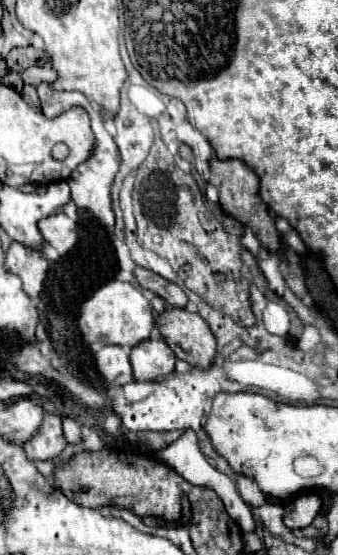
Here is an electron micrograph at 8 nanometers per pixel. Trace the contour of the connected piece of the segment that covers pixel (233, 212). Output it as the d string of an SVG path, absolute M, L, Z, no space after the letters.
M215 153L211 155L211 179L209 183L215 185L219 189L219 203L223 207L223 211L231 217L235 217L237 221L241 221L243 225L249 225L253 229L253 233L259 237L261 245L265 249L269 249L269 253L275 253L279 247L281 247L281 239L279 239L279 233L273 225L273 219L269 215L269 211L265 209L265 203L259 195L259 177L255 175L253 169L249 169L243 161L239 159L217 159Z

